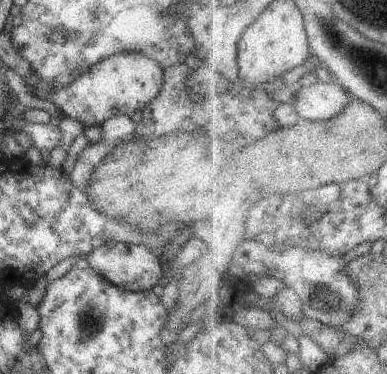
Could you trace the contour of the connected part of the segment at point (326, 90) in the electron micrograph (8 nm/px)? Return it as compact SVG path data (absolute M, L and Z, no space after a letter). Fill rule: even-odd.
M339 81L322 82L301 89L293 101L303 118L331 121L339 117L353 101L354 96Z

